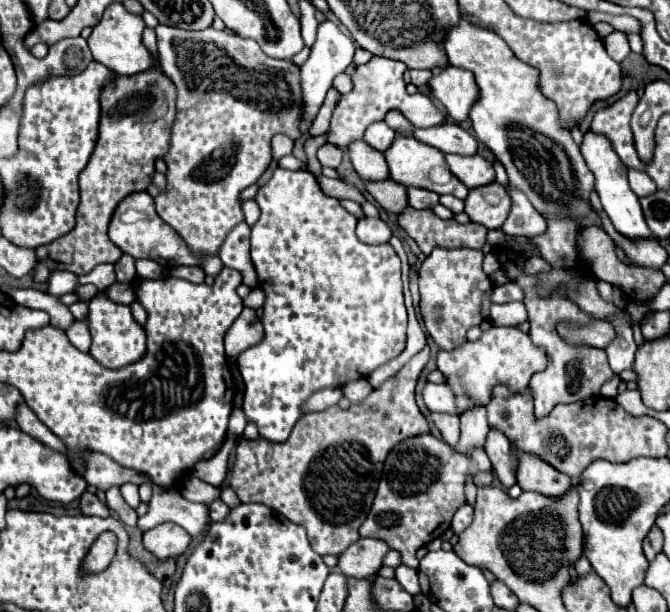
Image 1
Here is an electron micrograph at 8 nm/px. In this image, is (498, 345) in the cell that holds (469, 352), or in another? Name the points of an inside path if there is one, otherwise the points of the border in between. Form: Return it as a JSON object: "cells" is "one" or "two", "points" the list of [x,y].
{"cells":"one","points":[[485,353]]}

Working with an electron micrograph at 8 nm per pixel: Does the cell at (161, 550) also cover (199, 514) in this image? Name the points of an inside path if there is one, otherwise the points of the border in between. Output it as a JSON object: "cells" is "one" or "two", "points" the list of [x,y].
{"cells":"two","points":[[143,532],[153,529],[162,523],[172,522],[183,527],[187,534],[190,534],[193,538]]}

